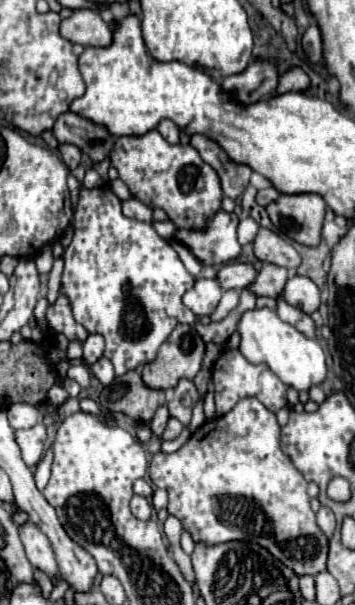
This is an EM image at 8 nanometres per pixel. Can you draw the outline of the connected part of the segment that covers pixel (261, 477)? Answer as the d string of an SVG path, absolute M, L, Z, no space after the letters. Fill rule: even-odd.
M244 398L240 400L228 414L220 416L220 418L214 418L214 420L208 420L202 424L202 428L198 428L190 440L178 450L178 452L172 452L172 454L154 454L152 462L150 462L150 480L154 482L156 488L164 488L168 492L168 512L172 516L176 516L180 522L182 522L182 530L190 532L192 540L194 542L204 542L204 544L224 544L224 542L230 542L230 540L248 540L248 542L256 542L260 544L262 548L266 548L274 558L278 558L282 564L286 564L288 568L292 568L298 576L302 574L318 574L318 572L324 572L326 570L326 556L328 556L328 540L326 536L322 534L322 530L318 528L316 524L316 514L310 510L310 498L306 494L306 488L308 488L308 482L304 480L304 476L294 468L292 460L282 452L280 448L280 424L276 422L276 414L266 410L262 402L258 402L256 398Z

